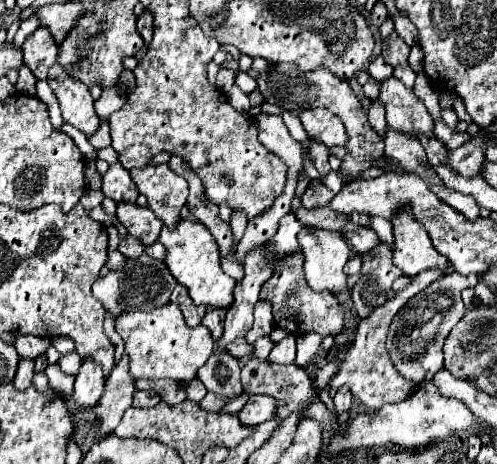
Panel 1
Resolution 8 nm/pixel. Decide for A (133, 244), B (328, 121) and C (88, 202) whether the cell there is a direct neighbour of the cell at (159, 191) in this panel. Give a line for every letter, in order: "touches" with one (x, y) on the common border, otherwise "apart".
A: apart
B: apart
C: apart

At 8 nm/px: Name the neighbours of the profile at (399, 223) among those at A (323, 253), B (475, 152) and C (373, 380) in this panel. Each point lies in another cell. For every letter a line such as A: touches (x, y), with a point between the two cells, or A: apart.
A: apart
B: apart
C: touches (425, 271)

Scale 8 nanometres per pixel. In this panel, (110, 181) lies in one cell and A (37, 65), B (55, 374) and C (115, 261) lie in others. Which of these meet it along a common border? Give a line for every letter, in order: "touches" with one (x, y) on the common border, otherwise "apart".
A: apart
B: apart
C: apart

